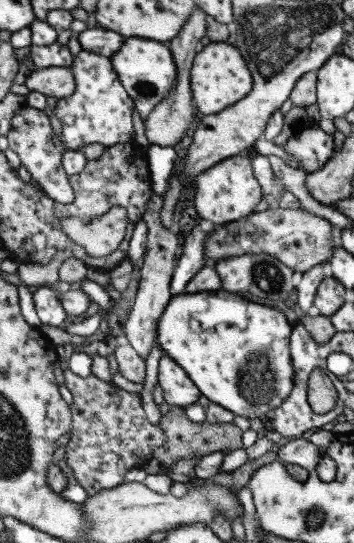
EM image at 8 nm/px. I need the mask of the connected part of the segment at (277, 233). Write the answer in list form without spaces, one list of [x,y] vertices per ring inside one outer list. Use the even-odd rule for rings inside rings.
[[[278,206],[254,210],[246,217],[215,226],[202,244],[208,265],[224,257],[264,253],[274,256],[293,272],[301,273],[318,264],[329,262],[332,248],[335,247],[330,222],[302,208],[284,209]]]

